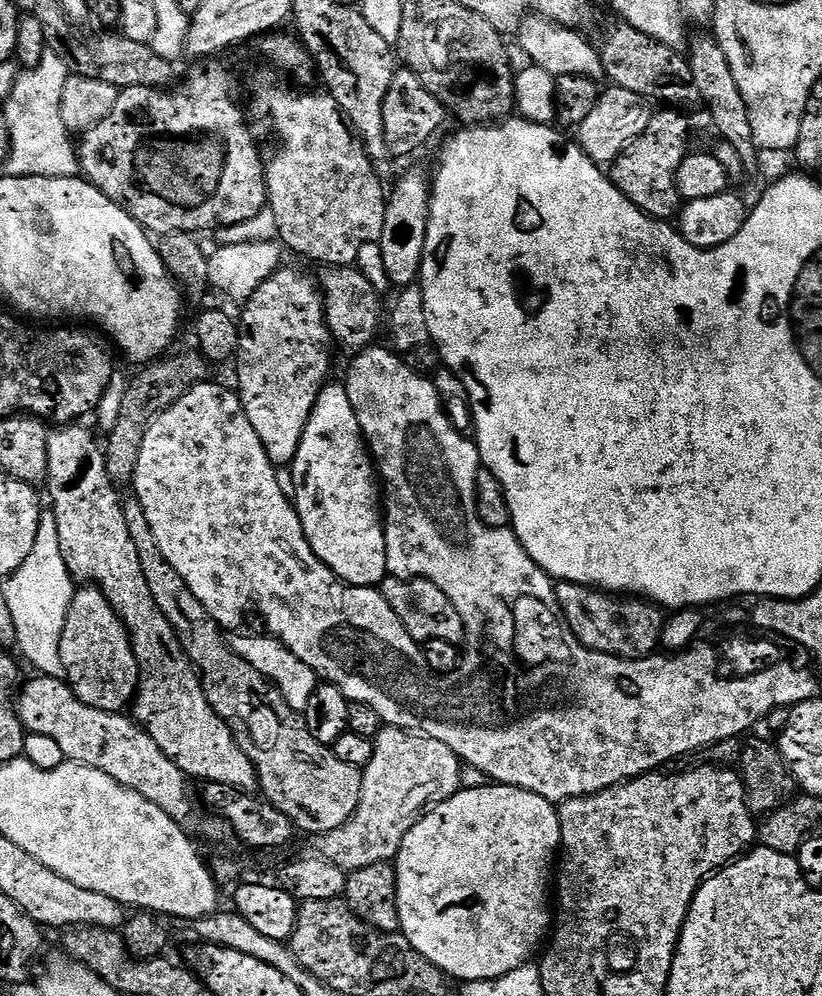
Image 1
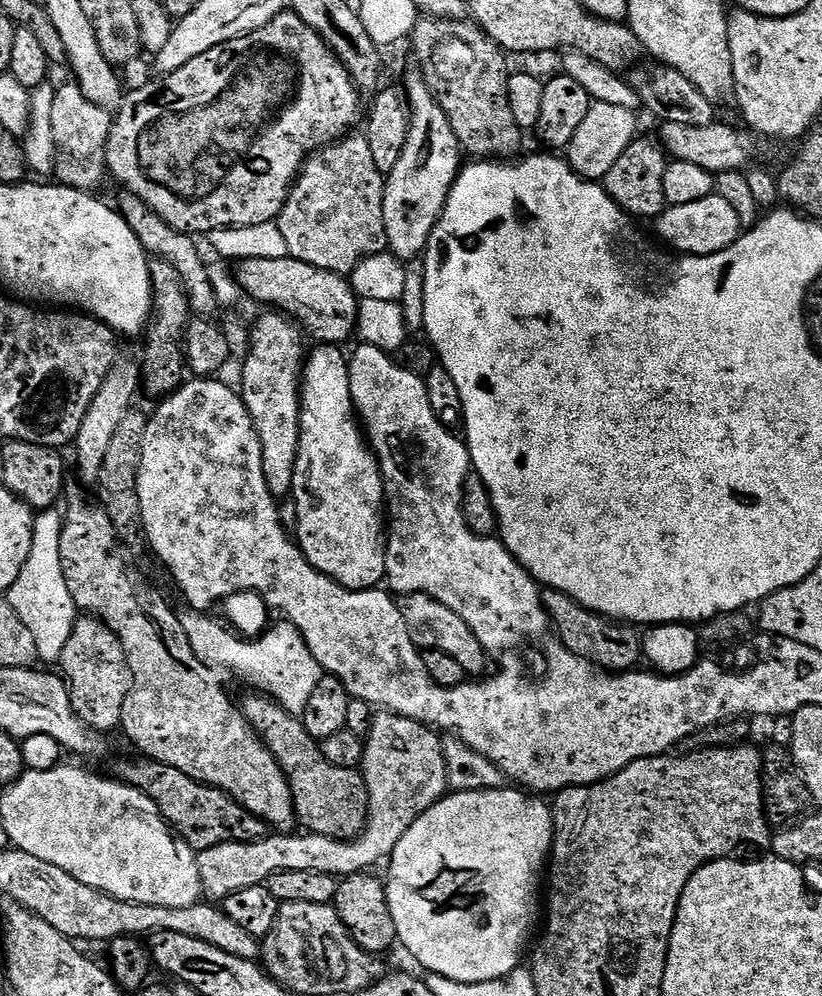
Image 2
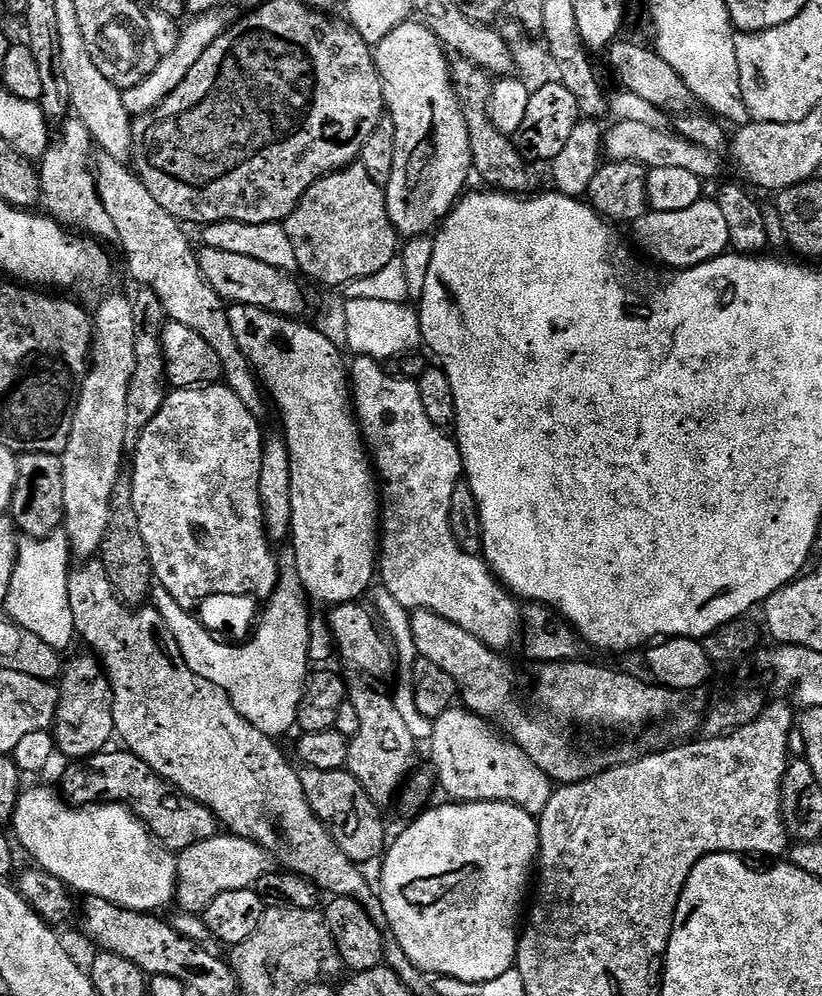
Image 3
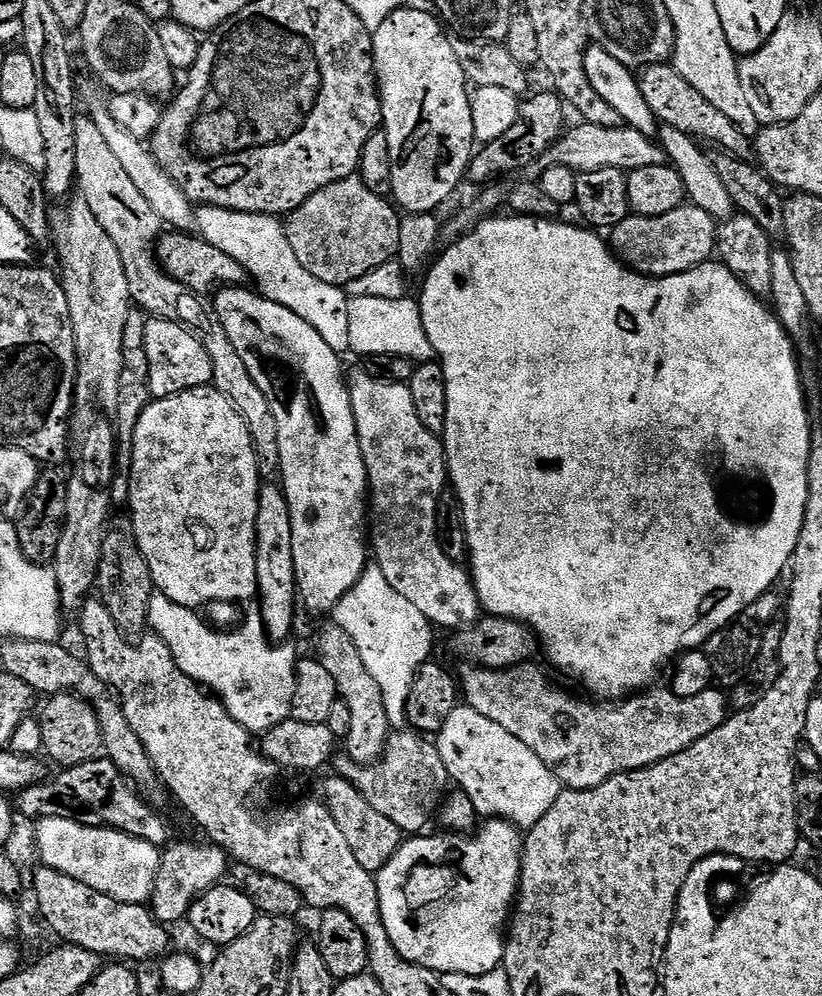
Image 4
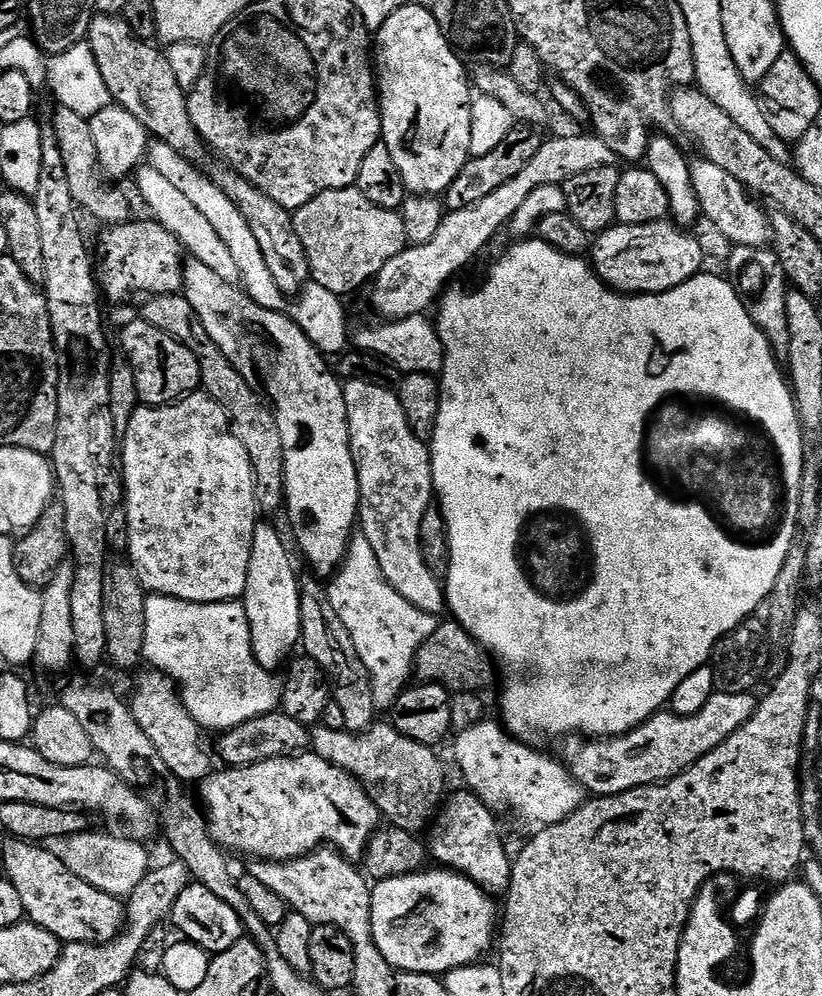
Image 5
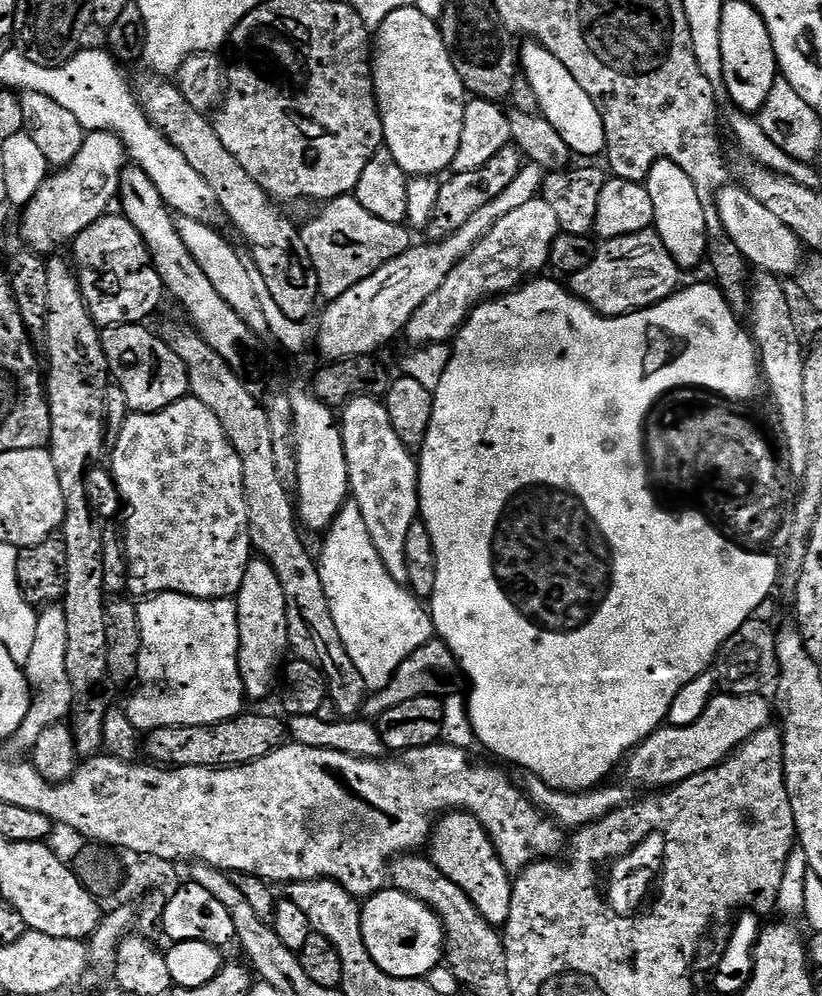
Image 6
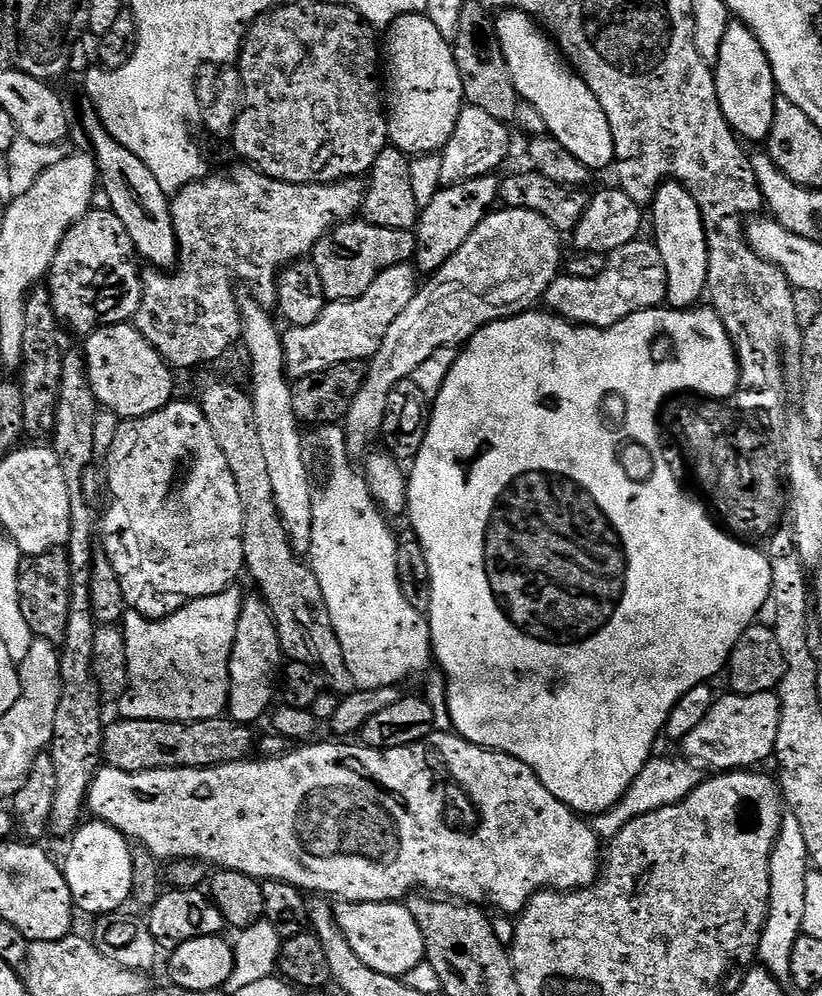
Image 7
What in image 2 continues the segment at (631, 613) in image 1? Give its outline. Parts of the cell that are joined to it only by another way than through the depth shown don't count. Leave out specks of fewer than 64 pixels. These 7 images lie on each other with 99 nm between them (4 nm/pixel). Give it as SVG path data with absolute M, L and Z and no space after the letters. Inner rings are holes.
M551 590L543 593L544 608L552 618L552 626L560 641L578 658L605 672L631 672L642 660L642 636L633 625L609 620L582 606L570 594Z

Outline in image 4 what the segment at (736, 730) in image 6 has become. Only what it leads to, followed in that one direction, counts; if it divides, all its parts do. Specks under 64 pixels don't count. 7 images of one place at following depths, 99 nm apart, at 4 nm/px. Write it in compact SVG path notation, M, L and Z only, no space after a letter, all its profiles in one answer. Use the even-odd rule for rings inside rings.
M529 662L502 670L464 666L458 672L458 683L465 705L483 717L498 722L507 733L514 734L519 741L530 746L530 750L534 750L534 754L538 754L538 758L550 766L565 789L597 788L618 774L649 768L674 754L682 754L682 750L694 746L698 738L706 738L706 734L718 730L718 726L727 722L730 715L729 693L716 686L706 689L702 694L694 694L694 698L681 698L672 692L671 687L656 686L619 702L597 702L592 698L583 700L580 696L567 696L558 685L548 681L549 669L539 668L538 665Z

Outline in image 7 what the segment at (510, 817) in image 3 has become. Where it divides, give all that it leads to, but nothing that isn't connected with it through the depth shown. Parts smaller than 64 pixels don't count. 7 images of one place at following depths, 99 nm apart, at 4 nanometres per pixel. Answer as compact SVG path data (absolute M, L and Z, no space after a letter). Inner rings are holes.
M340 902L334 908L336 925L342 930L346 942L350 942L354 954L370 970L397 978L407 977L414 966L425 963L424 939L418 922L410 914L407 906L400 902L379 904L378 902Z

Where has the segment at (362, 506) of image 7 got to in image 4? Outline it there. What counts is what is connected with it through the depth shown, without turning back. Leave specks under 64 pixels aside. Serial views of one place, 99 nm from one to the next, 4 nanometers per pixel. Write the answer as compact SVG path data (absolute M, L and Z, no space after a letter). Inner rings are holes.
M375 562L369 563L355 587L336 603L334 620L346 634L354 637L366 670L370 670L374 682L378 682L378 690L382 690L389 721L396 722L399 716L401 719L408 707L414 678L420 667L429 663L433 623L390 586Z

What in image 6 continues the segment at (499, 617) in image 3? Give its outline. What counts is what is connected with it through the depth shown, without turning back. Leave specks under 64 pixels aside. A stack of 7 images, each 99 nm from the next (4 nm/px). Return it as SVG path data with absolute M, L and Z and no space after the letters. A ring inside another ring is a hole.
M365 394L349 400L339 413L338 423L346 450L351 499L358 506L358 510L362 510L362 522L366 522L366 530L370 530L370 542L374 542L374 550L378 550L379 558L386 566L386 570L395 581L407 583L410 573L406 555L406 536L410 531L410 526L414 526L420 514L420 465L417 457L413 449L406 447L402 438L398 438L387 406L383 399L375 395Z

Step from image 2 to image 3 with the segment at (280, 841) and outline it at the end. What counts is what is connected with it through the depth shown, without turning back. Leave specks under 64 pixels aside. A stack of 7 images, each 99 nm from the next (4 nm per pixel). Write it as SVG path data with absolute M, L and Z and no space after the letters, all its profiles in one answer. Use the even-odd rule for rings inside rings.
M352 684L348 689L348 700L358 710L358 734L351 737L348 746L347 771L366 790L373 802L387 806L397 799L402 785L417 767L416 748L418 741L406 726L406 718L398 714L395 699L368 684ZM217 834L190 846L190 850L176 856L176 899L179 911L203 914L218 898L230 890L255 886L266 874L277 871L278 861L266 849L241 836ZM180 904L180 905L179 905Z

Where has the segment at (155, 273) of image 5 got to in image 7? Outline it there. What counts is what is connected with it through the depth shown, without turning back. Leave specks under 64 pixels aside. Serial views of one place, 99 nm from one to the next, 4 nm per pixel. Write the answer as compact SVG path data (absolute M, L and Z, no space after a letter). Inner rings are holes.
M89 210L78 223L70 226L70 230L62 238L58 246L58 254L54 254L54 262L46 277L46 287L52 295L56 316L67 327L69 324L74 331L81 334L96 332L99 328L111 324L129 323L140 309L144 293L142 268L139 266L141 267L138 263L136 247L130 234L126 234L126 226L122 226L122 218L118 218L118 214L112 211Z

